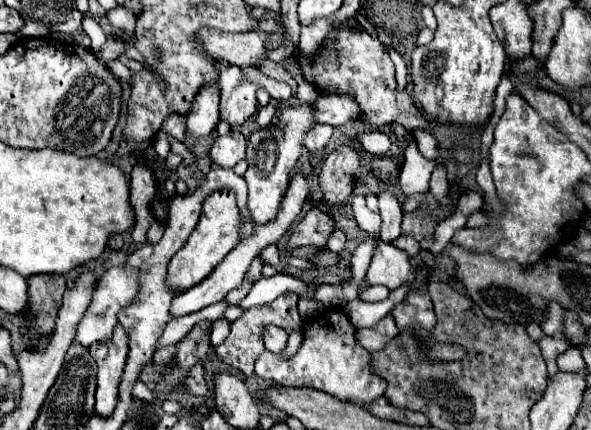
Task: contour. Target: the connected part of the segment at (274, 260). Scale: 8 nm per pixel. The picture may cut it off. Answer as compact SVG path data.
M271 244L268 247L266 247L262 251L263 259L267 262L269 262L271 265L273 265L277 271L277 273L283 273L282 267L280 265L279 258L279 249L277 244Z

